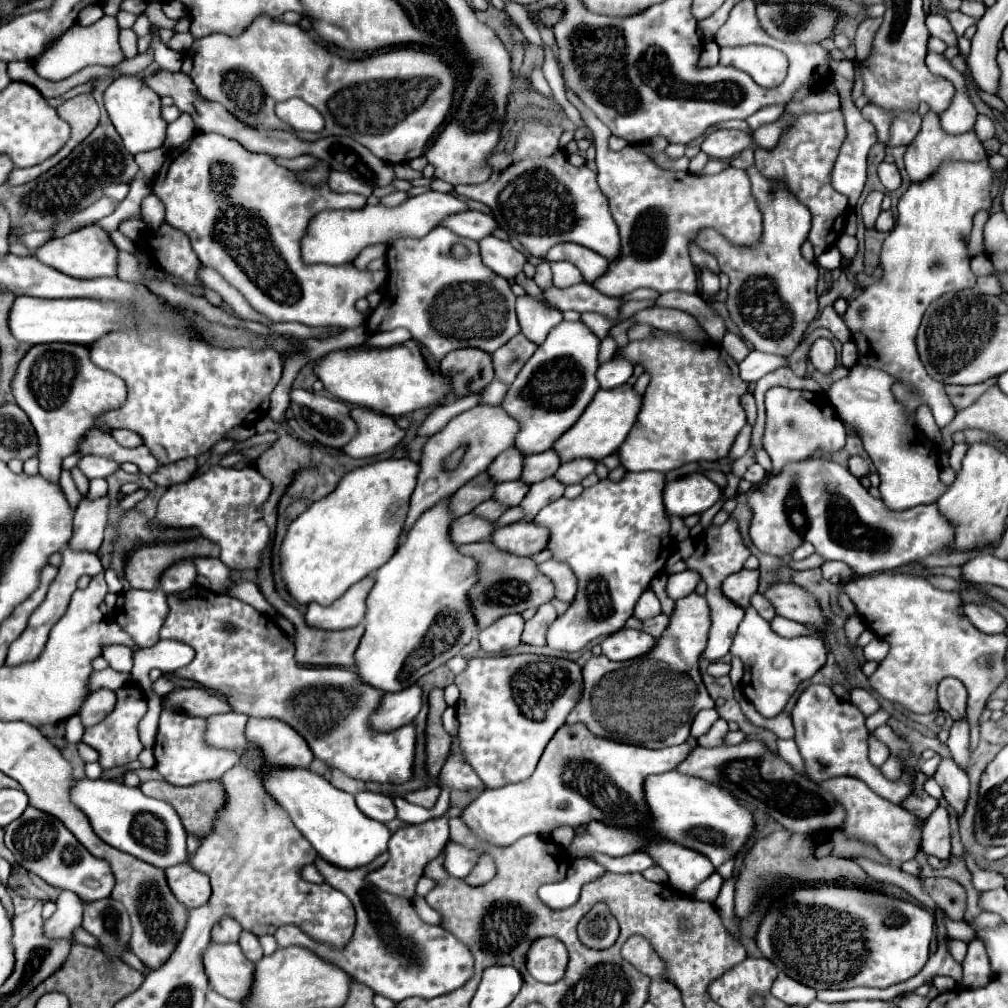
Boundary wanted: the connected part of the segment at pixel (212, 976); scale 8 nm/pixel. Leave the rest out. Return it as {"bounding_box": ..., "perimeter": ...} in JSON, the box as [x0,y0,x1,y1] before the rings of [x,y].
{"bounding_box":[203,943,253,1001],"perimeter":[[[209,943],[203,965],[213,991],[233,1001],[247,997],[253,981],[253,963],[241,953],[237,943]]]}

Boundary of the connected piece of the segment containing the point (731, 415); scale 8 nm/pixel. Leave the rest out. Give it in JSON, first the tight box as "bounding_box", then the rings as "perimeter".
{"bounding_box":[615,329,749,471],"perimeter":[[[653,329],[651,337],[631,341],[615,357],[643,365],[651,381],[641,411],[625,443],[619,447],[627,471],[671,471],[691,461],[717,461],[727,457],[737,433],[745,427],[741,397],[749,383],[739,379],[737,363],[719,345],[687,345],[671,333]]]}

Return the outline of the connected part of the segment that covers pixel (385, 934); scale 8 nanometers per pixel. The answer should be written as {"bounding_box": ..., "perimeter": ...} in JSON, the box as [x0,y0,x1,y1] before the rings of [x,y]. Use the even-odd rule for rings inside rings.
{"bounding_box":[275,853,473,1001],"perimeter":[[[387,853],[375,857],[371,865],[365,865],[363,869],[339,869],[331,865],[329,861],[323,861],[321,857],[315,859],[315,867],[325,877],[325,881],[345,893],[353,907],[355,907],[356,925],[353,933],[353,945],[350,942],[341,951],[324,943],[311,941],[296,925],[281,925],[275,931],[275,939],[279,947],[305,947],[317,957],[321,957],[327,963],[333,963],[341,967],[345,973],[349,973],[355,981],[365,983],[375,993],[389,997],[393,1001],[403,1001],[407,997],[423,997],[431,999],[443,993],[449,993],[457,989],[459,985],[465,985],[473,977],[473,957],[471,951],[455,937],[451,937],[449,931],[439,929],[437,925],[423,923],[411,901],[383,893],[379,889],[371,889],[363,879],[371,869],[377,869],[389,859]]]}

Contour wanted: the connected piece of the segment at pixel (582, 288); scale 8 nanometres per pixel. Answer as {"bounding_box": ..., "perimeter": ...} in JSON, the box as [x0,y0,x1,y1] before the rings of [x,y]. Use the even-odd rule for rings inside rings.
{"bounding_box":[545,283,623,319],"perimeter":[[[577,283],[573,287],[567,287],[567,289],[557,289],[557,287],[551,287],[545,291],[545,297],[555,305],[559,307],[561,311],[579,311],[579,313],[587,313],[587,311],[593,311],[593,313],[599,313],[599,315],[605,315],[607,319],[619,319],[619,309],[621,309],[621,303],[623,299],[615,299],[615,297],[603,297],[603,293],[595,291],[593,285],[589,283]]]}

